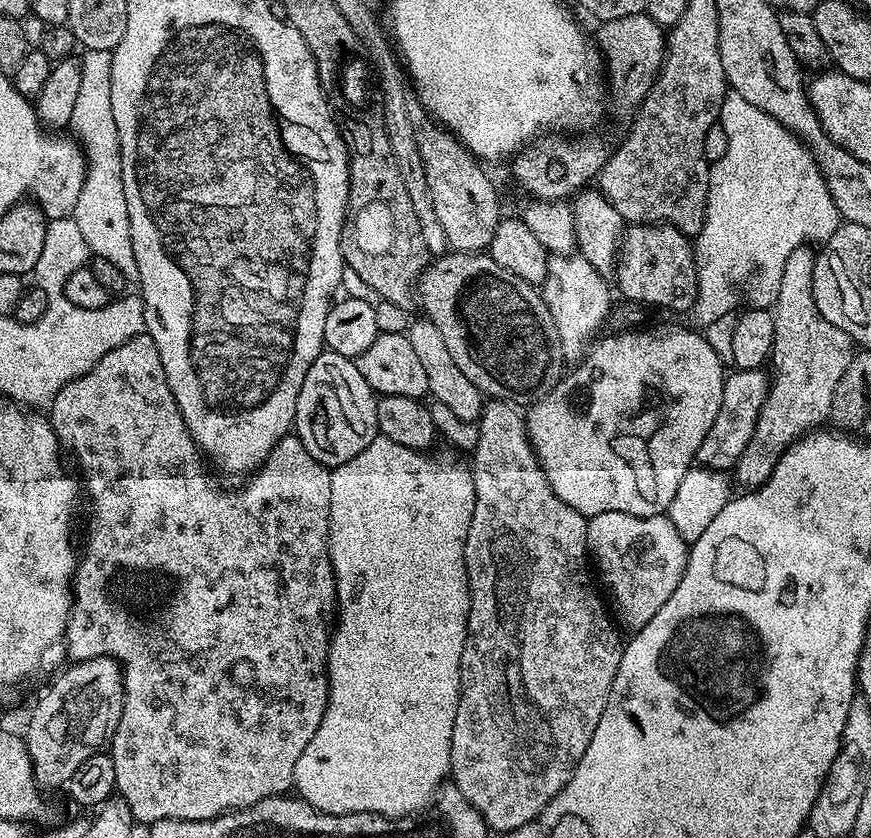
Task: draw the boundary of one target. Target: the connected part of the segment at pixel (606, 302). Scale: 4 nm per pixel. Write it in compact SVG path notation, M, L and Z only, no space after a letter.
M553 255L549 259L542 295L565 349L587 349L601 335L600 327L606 324L614 307L614 299L608 293L608 283L605 277L598 274L598 270L594 270L594 266L590 266L590 262L586 262L584 256Z

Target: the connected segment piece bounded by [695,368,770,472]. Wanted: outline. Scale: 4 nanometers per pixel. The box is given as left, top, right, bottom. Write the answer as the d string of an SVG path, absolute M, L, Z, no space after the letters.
M758 368L736 370L725 379L722 390L722 406L718 406L718 418L714 418L714 426L702 438L702 446L698 446L695 463L702 468L713 468L715 472L728 472L735 469L738 458L746 446L750 446L750 438L754 438L754 426L758 426L758 414L762 414L762 406L766 402L766 394L770 387L770 376L767 371Z

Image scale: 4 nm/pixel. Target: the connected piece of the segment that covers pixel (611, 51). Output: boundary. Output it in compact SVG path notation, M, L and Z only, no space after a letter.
M644 12L632 14L626 18L614 18L613 20L603 21L599 25L600 29L594 32L594 43L600 49L600 55L604 61L606 69L606 84L610 89L610 100L620 108L639 109L648 91L654 86L657 76L660 74L660 67L664 64L666 55L666 32L658 23L654 22Z

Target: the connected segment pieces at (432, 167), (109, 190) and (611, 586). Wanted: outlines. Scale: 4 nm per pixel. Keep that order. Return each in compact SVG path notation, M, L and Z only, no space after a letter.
M408 99L406 110L410 112L418 154L422 154L422 166L426 170L426 184L430 186L430 196L442 222L442 230L446 230L449 249L453 252L484 252L495 238L502 219L500 196L491 178L484 173L485 165L433 120L419 100Z
M87 50L83 55L79 57L82 82L78 98L74 101L70 128L84 149L86 167L81 193L72 206L71 219L78 222L78 231L82 233L82 238L86 238L86 246L92 256L106 258L122 272L128 282L136 282L138 262L134 262L134 246L130 242L130 218L126 210L126 190L122 186L118 126L114 126L114 106L110 106L112 53Z
M607 512L588 520L591 563L598 573L599 583L608 587L607 595L615 619L625 629L635 630L646 626L646 622L650 622L650 618L654 618L654 614L666 606L666 598L670 598L670 594L678 590L678 582L682 582L682 574L688 565L689 547L682 534L674 530L674 522L670 522L667 515L635 516Z

